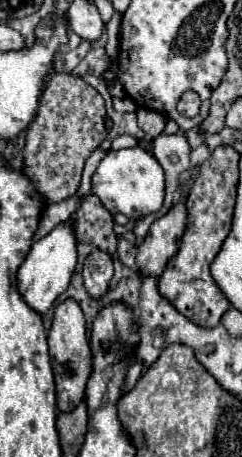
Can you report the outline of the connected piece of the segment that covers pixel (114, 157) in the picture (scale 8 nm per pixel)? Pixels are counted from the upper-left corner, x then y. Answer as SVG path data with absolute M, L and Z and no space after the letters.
M123 148L109 150L105 158L99 162L97 172L93 174L93 194L99 196L103 206L115 216L117 212L129 218L143 218L147 214L157 212L163 206L163 190L165 190L165 174L161 164L143 148Z

